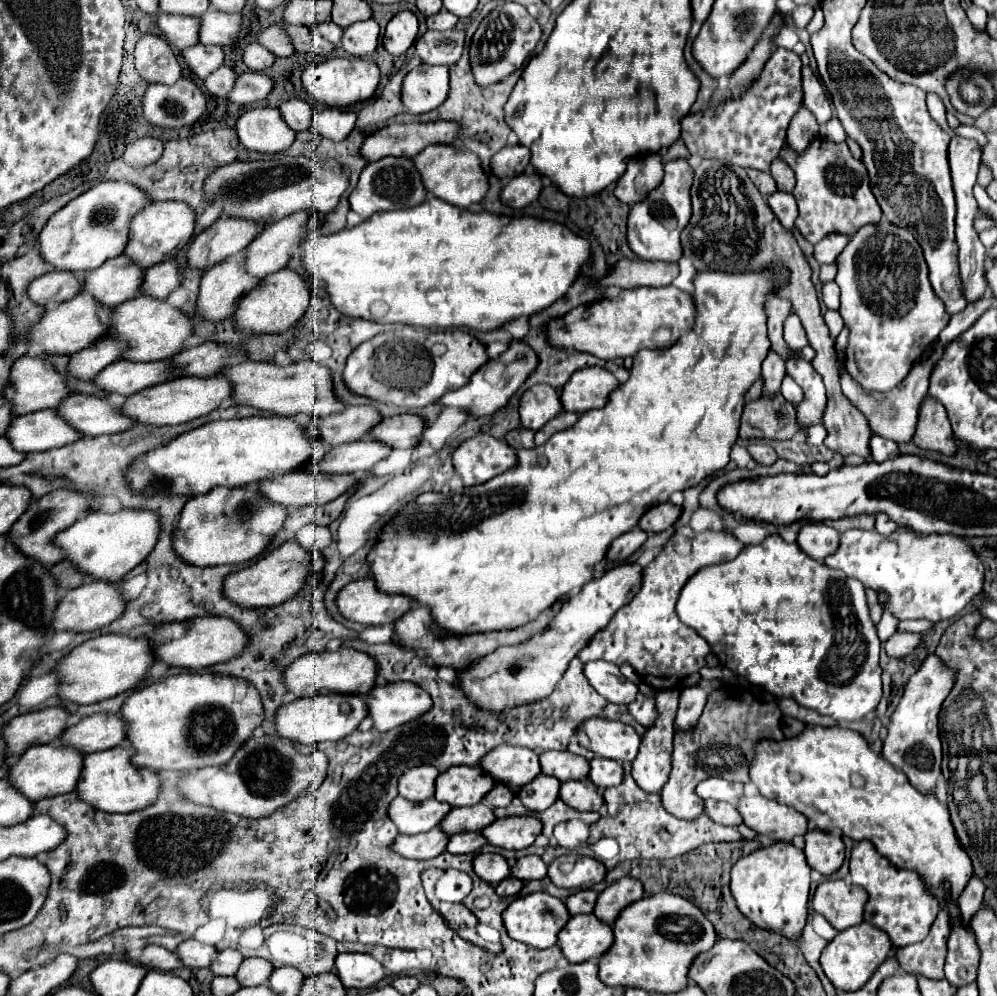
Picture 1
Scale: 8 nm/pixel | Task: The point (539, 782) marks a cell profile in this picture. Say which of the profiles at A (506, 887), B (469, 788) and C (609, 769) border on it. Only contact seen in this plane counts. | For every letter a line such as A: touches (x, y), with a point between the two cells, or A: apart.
A: apart
B: apart
C: apart

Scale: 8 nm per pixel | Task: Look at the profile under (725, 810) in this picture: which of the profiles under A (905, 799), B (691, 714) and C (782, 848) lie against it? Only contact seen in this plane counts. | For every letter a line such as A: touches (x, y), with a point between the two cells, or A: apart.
A: apart
B: apart
C: apart

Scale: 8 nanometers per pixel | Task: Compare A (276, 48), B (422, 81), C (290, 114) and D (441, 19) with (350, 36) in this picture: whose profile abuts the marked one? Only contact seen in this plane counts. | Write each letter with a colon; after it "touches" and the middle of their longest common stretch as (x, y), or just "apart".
A: apart
B: apart
C: apart
D: apart

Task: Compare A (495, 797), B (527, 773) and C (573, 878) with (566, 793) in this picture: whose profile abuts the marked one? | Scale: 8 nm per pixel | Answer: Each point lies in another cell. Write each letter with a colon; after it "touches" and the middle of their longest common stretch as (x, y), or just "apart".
A: apart
B: apart
C: apart

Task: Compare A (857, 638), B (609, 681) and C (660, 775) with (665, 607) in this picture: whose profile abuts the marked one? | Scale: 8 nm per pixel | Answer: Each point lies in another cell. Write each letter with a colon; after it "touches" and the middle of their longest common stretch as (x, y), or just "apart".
A: touches (681, 590)
B: touches (605, 661)
C: touches (668, 688)

